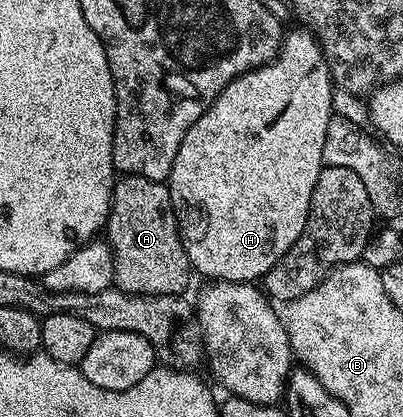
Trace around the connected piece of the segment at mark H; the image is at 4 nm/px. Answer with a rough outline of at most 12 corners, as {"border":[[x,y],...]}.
{"border":[[297,26],[184,134],[191,269],[261,281],[300,238],[336,85]]}

